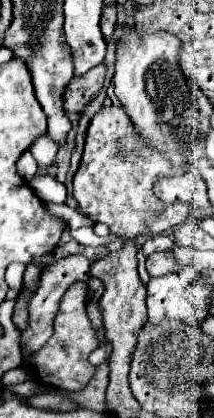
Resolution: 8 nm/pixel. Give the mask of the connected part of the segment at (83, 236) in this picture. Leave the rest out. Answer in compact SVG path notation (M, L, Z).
M78 228L78 230L70 230L70 236L84 246L106 246L108 238L98 238L90 228Z

